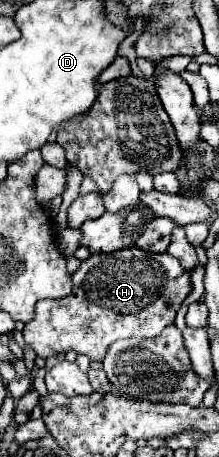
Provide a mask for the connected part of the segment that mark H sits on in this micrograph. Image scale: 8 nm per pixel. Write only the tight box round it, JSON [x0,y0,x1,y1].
[23,246,191,360]

